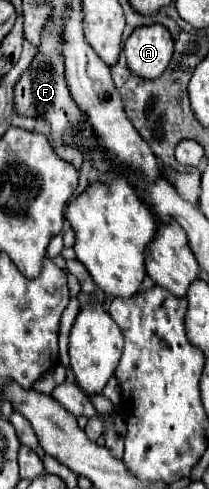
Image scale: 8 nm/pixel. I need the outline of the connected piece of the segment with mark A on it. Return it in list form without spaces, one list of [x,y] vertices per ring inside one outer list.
[[[145,25],[125,41],[127,67],[141,79],[157,79],[173,57],[173,39],[163,25]]]

